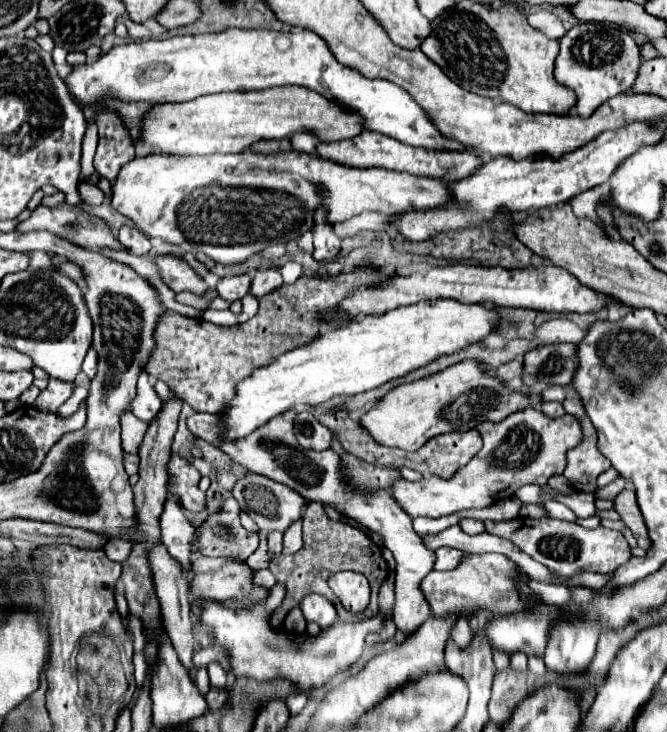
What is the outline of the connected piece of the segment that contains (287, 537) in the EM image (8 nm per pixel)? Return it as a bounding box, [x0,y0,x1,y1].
[284,522,302,554]

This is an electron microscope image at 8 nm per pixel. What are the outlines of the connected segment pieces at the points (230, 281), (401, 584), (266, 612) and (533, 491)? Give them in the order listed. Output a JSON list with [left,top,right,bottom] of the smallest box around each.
[[216,274,252,303],[186,410,434,632],[196,582,384,690],[516,486,540,504]]

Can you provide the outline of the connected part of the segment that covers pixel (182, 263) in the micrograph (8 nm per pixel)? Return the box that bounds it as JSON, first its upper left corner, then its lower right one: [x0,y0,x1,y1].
[152,254,208,294]

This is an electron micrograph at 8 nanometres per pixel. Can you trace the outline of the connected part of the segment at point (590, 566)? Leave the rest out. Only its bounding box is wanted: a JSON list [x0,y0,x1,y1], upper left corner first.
[484,518,632,576]

